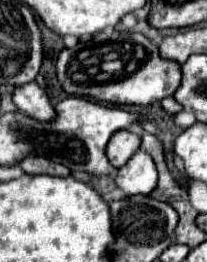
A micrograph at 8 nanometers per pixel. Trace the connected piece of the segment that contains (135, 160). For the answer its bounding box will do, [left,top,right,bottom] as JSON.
[115,150,157,196]

